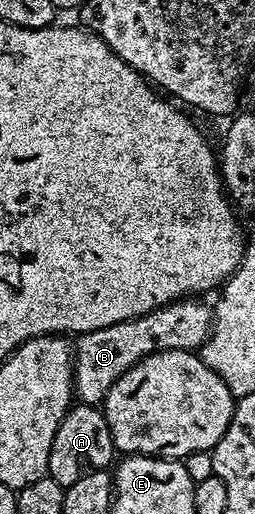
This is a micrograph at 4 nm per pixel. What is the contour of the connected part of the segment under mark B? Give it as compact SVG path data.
M203 299L176 300L133 320L77 335L74 340L74 392L79 403L103 405L110 386L114 386L114 382L118 382L126 370L150 354L162 350L190 352L201 348L212 332L214 312L200 300Z

